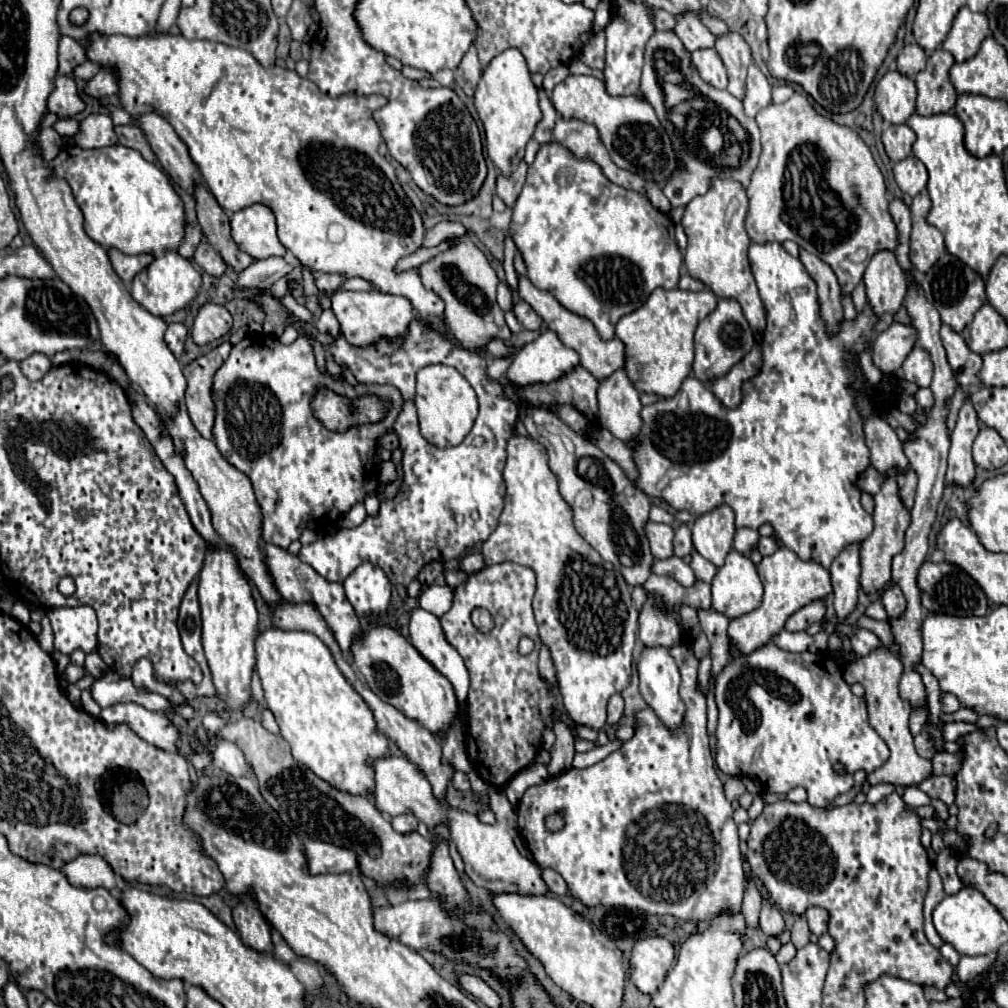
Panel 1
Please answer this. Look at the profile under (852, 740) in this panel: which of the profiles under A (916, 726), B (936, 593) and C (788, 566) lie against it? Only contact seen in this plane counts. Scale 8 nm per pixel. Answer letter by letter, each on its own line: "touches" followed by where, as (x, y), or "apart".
A: apart
B: apart
C: touches (752, 650)

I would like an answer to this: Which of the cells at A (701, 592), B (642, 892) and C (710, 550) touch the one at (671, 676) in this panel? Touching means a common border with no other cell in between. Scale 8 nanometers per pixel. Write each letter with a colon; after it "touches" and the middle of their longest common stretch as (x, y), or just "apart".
A: touches (655, 645)
B: touches (678, 693)
C: apart

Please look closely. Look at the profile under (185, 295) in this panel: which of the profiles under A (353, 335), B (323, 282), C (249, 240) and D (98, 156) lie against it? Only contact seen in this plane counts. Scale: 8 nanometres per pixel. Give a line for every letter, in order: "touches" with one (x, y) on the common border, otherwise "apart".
A: apart
B: apart
C: apart
D: touches (166, 250)

